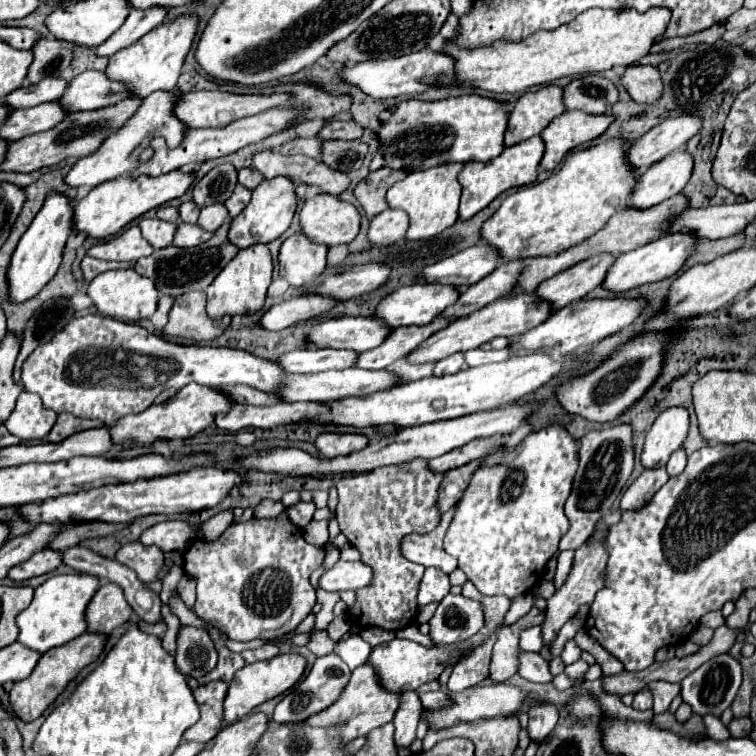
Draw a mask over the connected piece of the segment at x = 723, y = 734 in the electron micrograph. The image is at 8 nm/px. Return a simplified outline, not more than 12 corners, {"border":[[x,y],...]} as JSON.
{"border":[[713,715],[703,716],[709,737],[720,741],[731,737],[730,732]]}

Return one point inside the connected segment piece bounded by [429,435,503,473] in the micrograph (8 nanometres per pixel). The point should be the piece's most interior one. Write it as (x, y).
(478, 448)

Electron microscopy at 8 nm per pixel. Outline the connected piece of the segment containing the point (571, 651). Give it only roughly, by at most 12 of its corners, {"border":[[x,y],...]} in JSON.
{"border":[[569,641],[561,653],[565,665],[581,659],[581,649]]}

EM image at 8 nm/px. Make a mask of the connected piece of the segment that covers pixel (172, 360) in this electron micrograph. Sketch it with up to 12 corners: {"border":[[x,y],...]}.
{"border":[[73,317],[21,369],[43,407],[105,425],[169,387],[277,393],[279,363]]}

